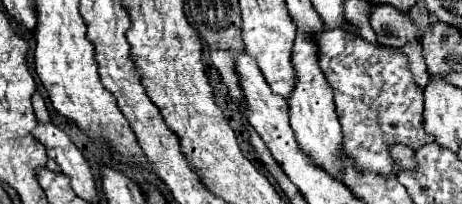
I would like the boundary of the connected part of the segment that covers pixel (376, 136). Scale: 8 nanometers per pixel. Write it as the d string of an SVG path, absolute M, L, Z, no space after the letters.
M322 29L320 35L314 37L318 43L318 65L328 79L330 87L334 89L334 103L336 113L342 125L344 133L344 151L354 161L354 165L360 171L374 171L378 175L394 175L394 159L390 155L390 149L394 145L406 145L410 149L422 147L424 143L434 141L432 135L424 131L424 101L422 101L422 89L414 81L414 75L408 67L406 53L394 49L394 47L382 47L368 43L356 33L348 33L342 29Z

